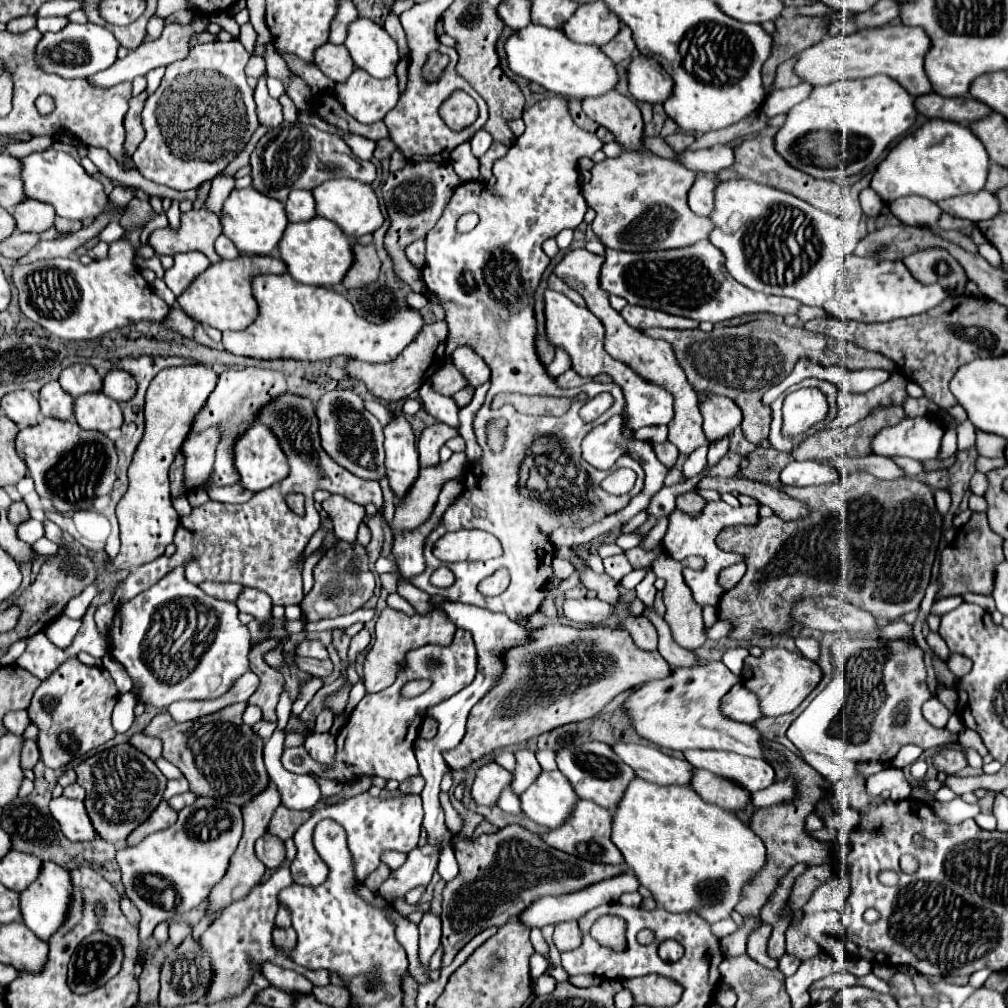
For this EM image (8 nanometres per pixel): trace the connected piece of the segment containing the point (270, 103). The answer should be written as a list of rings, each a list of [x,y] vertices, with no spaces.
[[[266,76],[258,78],[258,86],[254,90],[254,102],[256,102],[258,120],[260,120],[262,126],[276,128],[278,124],[282,124],[282,106],[280,106],[280,102],[276,98],[272,98],[268,94]]]

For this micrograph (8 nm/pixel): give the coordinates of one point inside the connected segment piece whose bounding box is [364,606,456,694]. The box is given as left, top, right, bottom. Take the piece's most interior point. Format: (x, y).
(397, 633)

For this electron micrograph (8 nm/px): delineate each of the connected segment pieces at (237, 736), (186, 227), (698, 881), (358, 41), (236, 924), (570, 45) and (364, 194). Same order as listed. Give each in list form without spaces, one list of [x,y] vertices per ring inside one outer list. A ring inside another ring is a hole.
[[[232,704],[230,708],[224,708],[216,714],[184,724],[174,722],[164,710],[152,718],[144,734],[162,740],[162,756],[180,768],[194,794],[242,806],[268,784],[268,774],[262,760],[264,742],[260,736],[254,736],[250,726],[242,722],[244,708],[246,704]]]
[[[206,206],[200,210],[190,210],[180,216],[178,228],[160,228],[154,230],[148,238],[148,244],[154,248],[158,256],[162,254],[178,254],[198,250],[210,258],[210,262],[218,262],[220,256],[214,250],[214,240],[222,234],[218,216],[210,212]]]
[[[634,778],[612,816],[612,842],[622,852],[624,862],[646,886],[660,908],[668,912],[698,912],[710,924],[728,918],[740,900],[742,886],[766,862],[766,848],[744,822],[732,812],[704,802],[690,786],[660,786]]]
[[[356,18],[348,24],[344,40],[354,64],[366,70],[374,78],[394,76],[394,68],[400,60],[396,42],[388,32],[370,18]]]
[[[280,866],[266,882],[256,884],[244,898],[232,902],[222,912],[222,916],[202,934],[202,948],[206,952],[210,952],[214,970],[218,972],[218,976],[214,976],[214,984],[210,986],[210,992],[206,998],[208,1002],[218,1002],[218,1000],[238,994],[238,992],[242,992],[242,988],[246,988],[246,984],[250,980],[250,964],[248,964],[250,958],[254,958],[254,962],[258,966],[262,966],[262,962],[274,962],[274,964],[282,964],[284,968],[292,968],[292,970],[298,968],[298,964],[294,964],[288,956],[284,956],[272,944],[274,916],[278,912],[276,894],[290,884],[292,884],[290,870],[286,866]]]
[[[528,24],[526,28],[514,30],[506,38],[504,50],[506,50],[508,68],[516,76],[522,76],[528,82],[536,82],[554,94],[562,94],[578,100],[590,96],[602,96],[602,92],[612,90],[618,80],[614,62],[602,56],[602,50],[598,46],[576,44],[568,40],[566,34],[558,28]]]
[[[350,178],[326,180],[318,188],[312,190],[312,196],[316,200],[316,214],[338,224],[338,228],[350,238],[360,238],[364,234],[370,234],[370,232],[378,230],[384,222],[378,198],[376,198],[374,190],[370,188],[370,184],[350,180]]]

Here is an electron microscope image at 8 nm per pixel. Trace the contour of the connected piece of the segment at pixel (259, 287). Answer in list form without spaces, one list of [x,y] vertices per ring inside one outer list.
[[[258,274],[250,278],[252,284],[252,296],[258,304],[258,318],[248,326],[246,330],[240,332],[222,332],[222,344],[226,346],[228,352],[238,354],[238,356],[254,356],[254,358],[264,358],[264,360],[274,360],[274,358],[296,358],[296,360],[330,360],[334,356],[346,356],[350,360],[362,360],[362,362],[390,362],[394,360],[414,338],[420,334],[424,328],[424,316],[410,308],[402,306],[394,314],[394,318],[374,324],[368,322],[366,318],[358,316],[350,300],[346,300],[344,294],[336,292],[334,288],[324,288],[324,286],[306,286],[296,282],[290,274]]]

